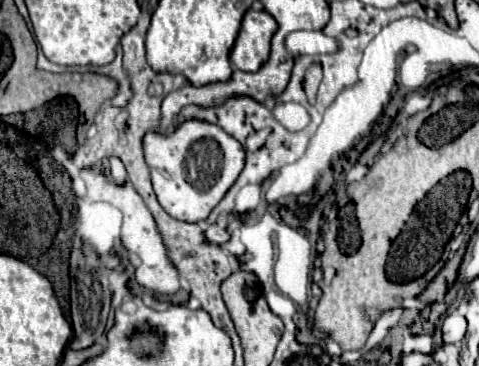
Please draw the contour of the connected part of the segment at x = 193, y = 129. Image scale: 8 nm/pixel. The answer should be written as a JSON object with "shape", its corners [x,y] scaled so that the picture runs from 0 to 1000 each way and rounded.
{"shape":[[[395,328],[361,366],[303,372],[303,437],[315,459],[319,519],[332,557],[365,601],[424,607],[491,503],[511,448],[507,399],[449,339]]]}

